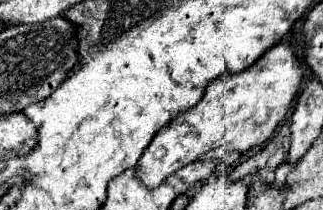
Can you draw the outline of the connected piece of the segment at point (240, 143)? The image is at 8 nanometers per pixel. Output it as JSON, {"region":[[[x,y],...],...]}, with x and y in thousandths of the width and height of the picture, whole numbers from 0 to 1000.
{"region":[[[892,186],[854,205],[762,338],[681,357],[638,414],[632,462],[607,510],[563,529],[563,548],[545,548],[514,605],[502,605],[502,624],[489,624],[489,643],[477,643],[440,729],[440,757],[427,757],[421,833],[446,881],[489,890],[520,833],[681,690],[737,729],[811,700],[892,557],[904,481],[929,433],[935,367],[935,310]]]}

